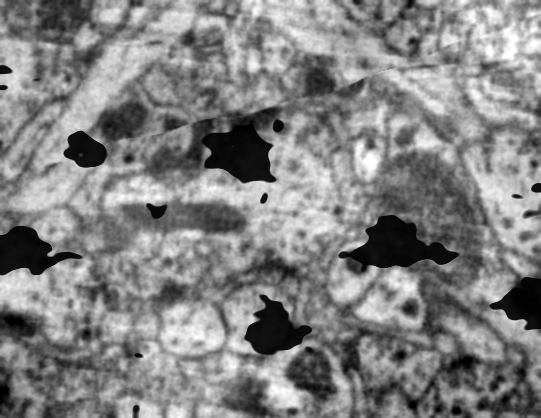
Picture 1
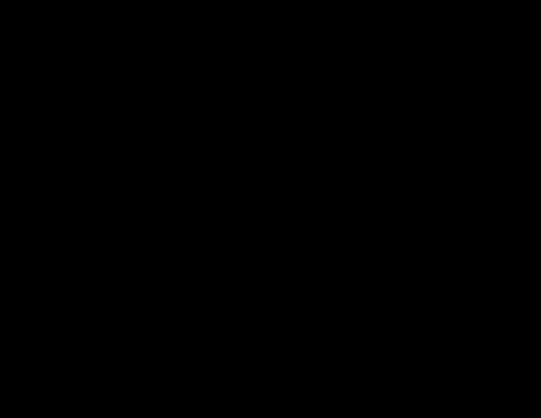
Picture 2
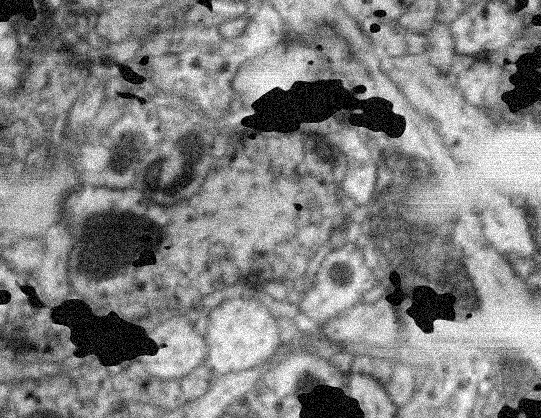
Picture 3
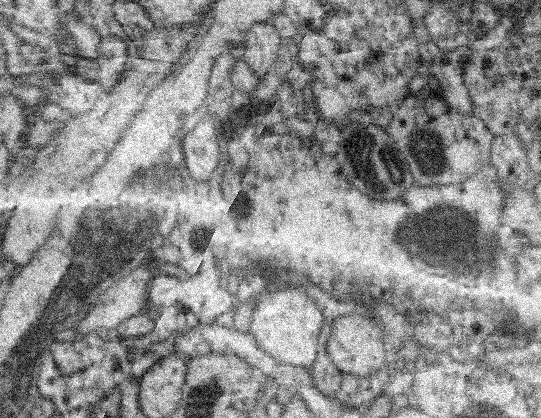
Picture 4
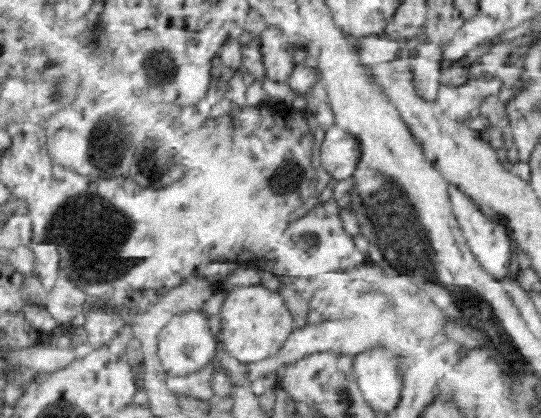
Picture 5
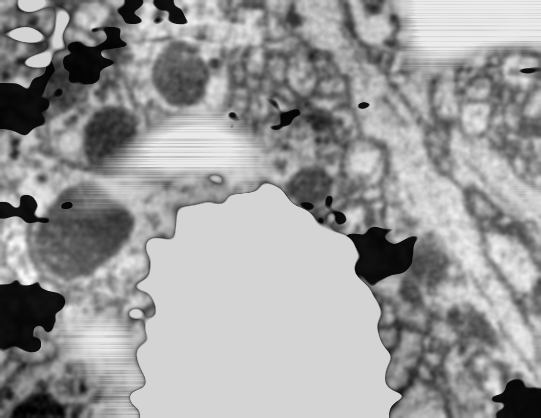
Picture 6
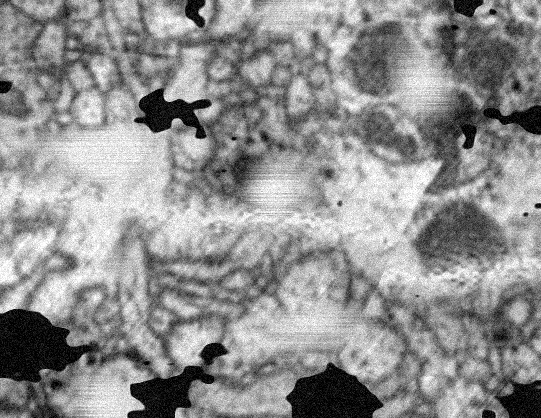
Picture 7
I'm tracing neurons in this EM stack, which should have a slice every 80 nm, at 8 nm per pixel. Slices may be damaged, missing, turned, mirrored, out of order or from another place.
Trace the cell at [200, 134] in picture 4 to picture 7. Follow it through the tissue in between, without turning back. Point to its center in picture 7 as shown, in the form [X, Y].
[194, 147]

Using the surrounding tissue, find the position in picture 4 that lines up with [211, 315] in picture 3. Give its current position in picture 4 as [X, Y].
[315, 311]

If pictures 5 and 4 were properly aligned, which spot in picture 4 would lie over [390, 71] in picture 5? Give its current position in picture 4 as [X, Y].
[146, 69]

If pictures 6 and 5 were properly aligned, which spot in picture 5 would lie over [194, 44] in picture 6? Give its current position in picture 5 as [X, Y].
[172, 35]

